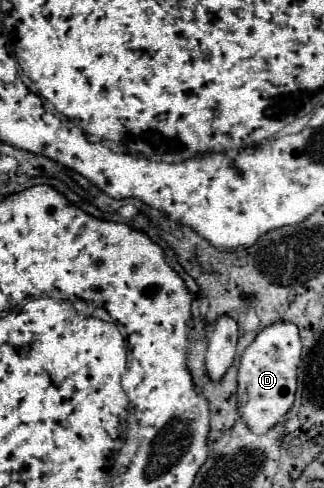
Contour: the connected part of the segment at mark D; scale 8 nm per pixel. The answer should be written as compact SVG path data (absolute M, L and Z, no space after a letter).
M275 322L263 328L249 344L239 364L239 414L255 434L275 426L295 400L297 364L301 358L299 328L293 322Z

